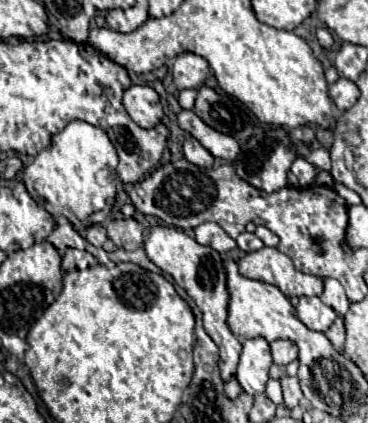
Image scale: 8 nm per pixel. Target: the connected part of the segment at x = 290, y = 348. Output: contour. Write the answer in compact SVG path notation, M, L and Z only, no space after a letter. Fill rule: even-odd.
M275 340L271 342L271 354L275 364L285 366L297 358L297 346L291 340Z

